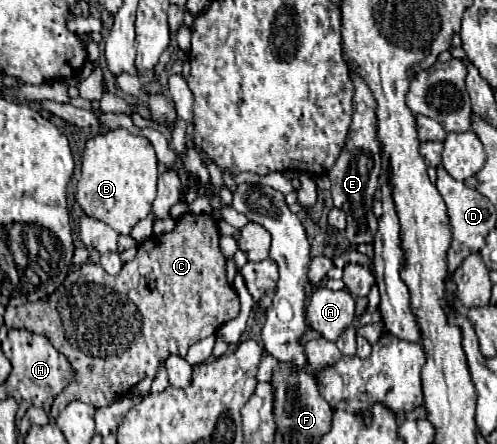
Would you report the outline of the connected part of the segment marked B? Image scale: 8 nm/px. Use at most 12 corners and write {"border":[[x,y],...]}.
{"border":[[128,129],[86,141],[76,201],[120,235],[156,197],[152,143]]}

